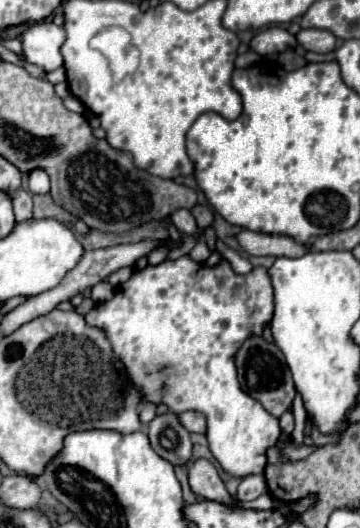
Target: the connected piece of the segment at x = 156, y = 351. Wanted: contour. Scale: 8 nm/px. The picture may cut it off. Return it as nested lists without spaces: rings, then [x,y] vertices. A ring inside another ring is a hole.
[[[181,256],[181,258],[177,258],[177,260],[165,260],[165,262],[159,264],[159,266],[149,266],[149,264],[147,264],[145,268],[135,270],[135,272],[131,274],[131,278],[117,288],[115,296],[113,296],[111,300],[103,302],[103,304],[97,304],[97,306],[85,316],[85,320],[87,320],[87,324],[97,326],[97,328],[101,328],[101,330],[107,334],[107,338],[109,338],[109,342],[111,342],[111,346],[113,346],[113,352],[123,360],[123,364],[125,364],[125,368],[127,368],[129,380],[141,390],[141,394],[143,394],[145,400],[151,400],[151,402],[155,402],[155,404],[165,402],[165,404],[169,406],[169,410],[173,410],[175,414],[181,414],[181,412],[187,412],[187,410],[197,410],[197,412],[205,414],[205,416],[207,416],[207,440],[209,440],[209,448],[211,448],[215,460],[221,464],[221,468],[223,468],[227,474],[231,474],[231,476],[235,476],[235,478],[245,478],[245,476],[249,476],[249,474],[263,474],[263,470],[265,470],[265,466],[267,466],[267,454],[265,454],[265,452],[267,452],[271,446],[275,446],[275,442],[277,442],[277,438],[279,438],[279,434],[281,434],[281,426],[279,426],[279,420],[277,420],[277,418],[273,418],[257,400],[253,400],[251,396],[247,396],[247,394],[239,388],[237,370],[235,370],[233,358],[235,358],[235,352],[237,352],[237,348],[241,346],[241,342],[243,342],[245,338],[249,338],[251,334],[261,334],[261,332],[263,332],[263,324],[269,322],[271,316],[273,316],[273,286],[271,286],[269,272],[267,272],[265,268],[257,266],[257,268],[253,268],[249,274],[243,274],[243,276],[241,276],[241,274],[235,274],[235,272],[231,270],[231,266],[229,266],[227,260],[221,260],[219,266],[209,268],[209,266],[203,266],[203,264],[195,262],[195,260],[191,260],[189,256]]]

